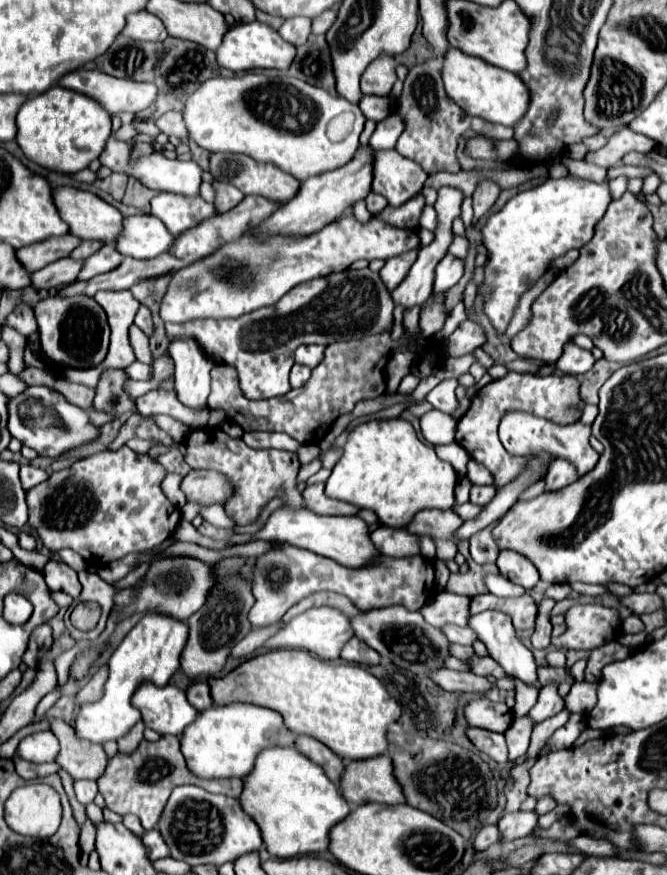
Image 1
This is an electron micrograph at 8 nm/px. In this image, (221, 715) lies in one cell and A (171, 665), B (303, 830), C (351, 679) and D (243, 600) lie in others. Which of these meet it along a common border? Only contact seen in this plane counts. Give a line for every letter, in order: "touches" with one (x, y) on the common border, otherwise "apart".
A: apart
B: touches (261, 750)
C: touches (260, 706)
D: apart

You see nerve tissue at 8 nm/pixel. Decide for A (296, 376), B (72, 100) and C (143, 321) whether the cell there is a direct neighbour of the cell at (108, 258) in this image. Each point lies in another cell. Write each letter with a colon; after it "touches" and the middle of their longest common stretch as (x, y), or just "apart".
A: apart
B: apart
C: apart

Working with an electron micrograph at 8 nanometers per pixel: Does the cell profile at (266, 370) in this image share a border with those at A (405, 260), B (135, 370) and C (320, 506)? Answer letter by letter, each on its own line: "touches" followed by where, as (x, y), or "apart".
A: touches (383, 282)
B: apart
C: apart

